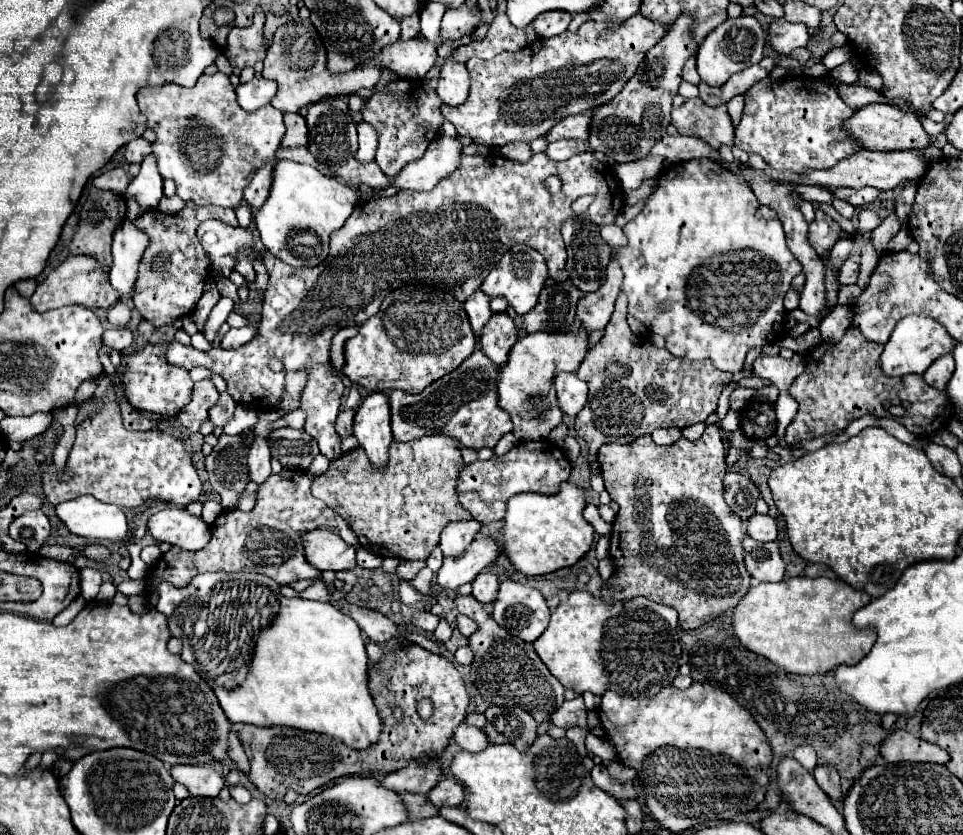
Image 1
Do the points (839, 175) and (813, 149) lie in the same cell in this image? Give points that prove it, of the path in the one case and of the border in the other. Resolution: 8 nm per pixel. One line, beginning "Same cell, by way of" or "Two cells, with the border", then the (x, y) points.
Two cells, with the border (769, 165), (775, 169), (795, 173), (808, 173), (810, 170), (822, 171), (834, 168), (839, 161), (845, 160), (853, 153), (864, 148)

